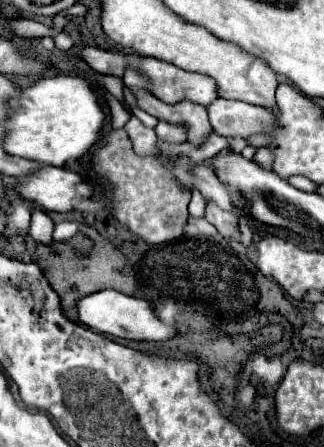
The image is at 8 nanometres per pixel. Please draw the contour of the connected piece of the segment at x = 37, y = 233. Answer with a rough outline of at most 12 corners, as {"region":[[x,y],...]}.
{"region":[[42,210],[32,212],[30,236],[50,246],[54,224]]}

